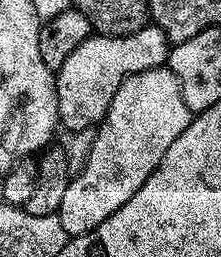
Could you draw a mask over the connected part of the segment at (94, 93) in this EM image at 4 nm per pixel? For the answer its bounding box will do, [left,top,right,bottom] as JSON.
[55,25,170,132]

